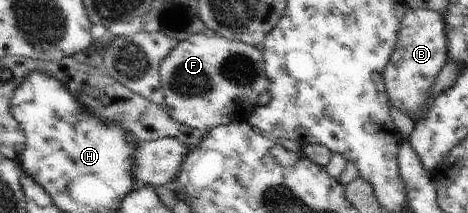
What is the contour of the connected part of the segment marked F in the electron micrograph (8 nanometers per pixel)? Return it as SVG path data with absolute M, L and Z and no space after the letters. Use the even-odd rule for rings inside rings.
M200 32L179 41L162 60L159 75L160 86L164 91L163 103L168 114L176 122L207 133L217 126L228 126L235 122L248 123L248 118L258 107L258 98L262 96L262 92L269 90L269 78L266 76L260 47L216 33L207 35Z

